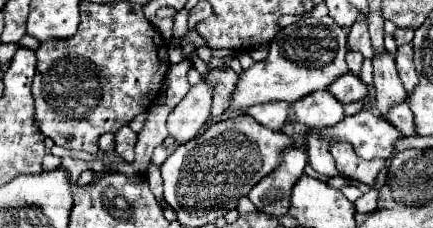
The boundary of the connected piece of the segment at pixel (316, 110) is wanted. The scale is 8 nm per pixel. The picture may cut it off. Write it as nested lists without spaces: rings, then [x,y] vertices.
[[[314,91],[292,103],[296,119],[306,127],[334,125],[344,117],[342,103],[338,103],[330,91]]]

